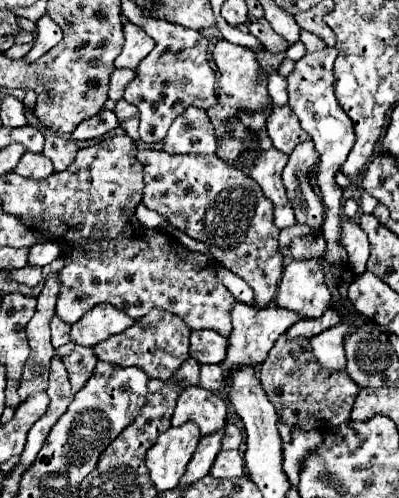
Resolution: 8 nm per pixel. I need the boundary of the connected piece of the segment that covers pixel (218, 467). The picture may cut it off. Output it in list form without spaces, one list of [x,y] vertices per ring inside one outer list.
[[[222,450],[218,452],[210,474],[214,478],[236,478],[244,474],[244,460],[238,450]]]

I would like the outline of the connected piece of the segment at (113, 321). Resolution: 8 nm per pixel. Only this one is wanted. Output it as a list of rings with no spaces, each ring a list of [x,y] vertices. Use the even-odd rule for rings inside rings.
[[[98,304],[90,312],[86,312],[82,320],[72,324],[70,340],[78,346],[94,348],[94,344],[100,344],[102,340],[120,334],[132,324],[134,320],[128,314],[116,310],[112,304]]]

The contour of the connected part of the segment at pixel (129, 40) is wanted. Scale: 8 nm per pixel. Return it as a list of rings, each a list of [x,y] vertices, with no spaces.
[[[124,20],[124,48],[122,54],[114,60],[116,68],[132,68],[136,70],[138,64],[152,52],[154,40],[142,32],[136,24]]]

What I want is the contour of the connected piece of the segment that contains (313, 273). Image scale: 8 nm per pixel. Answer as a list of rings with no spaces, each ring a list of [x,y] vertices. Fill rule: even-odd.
[[[320,258],[294,260],[284,268],[276,306],[290,308],[304,318],[316,318],[330,306],[330,290],[324,284]]]

